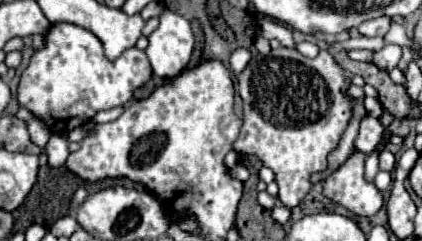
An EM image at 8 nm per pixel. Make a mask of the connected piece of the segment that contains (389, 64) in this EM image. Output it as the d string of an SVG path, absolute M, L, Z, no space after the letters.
M386 44L382 50L374 52L374 64L388 72L398 66L400 58L402 58L402 48L396 44Z

